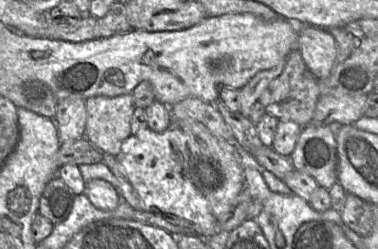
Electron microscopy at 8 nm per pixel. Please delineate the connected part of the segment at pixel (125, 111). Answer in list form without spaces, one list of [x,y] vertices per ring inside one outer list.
[[[132,95],[91,97],[85,100],[85,106],[87,113],[85,138],[103,153],[117,156],[121,151],[123,142],[132,134],[131,119],[136,107]]]

